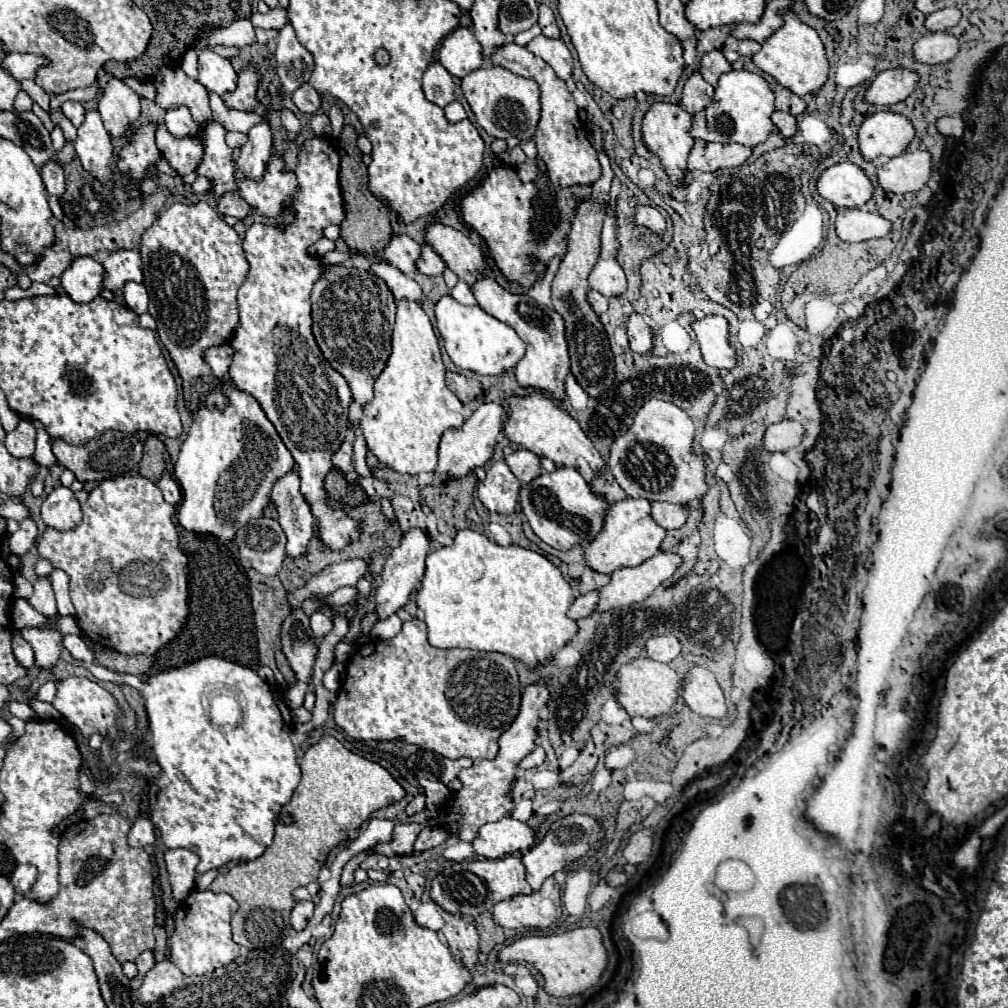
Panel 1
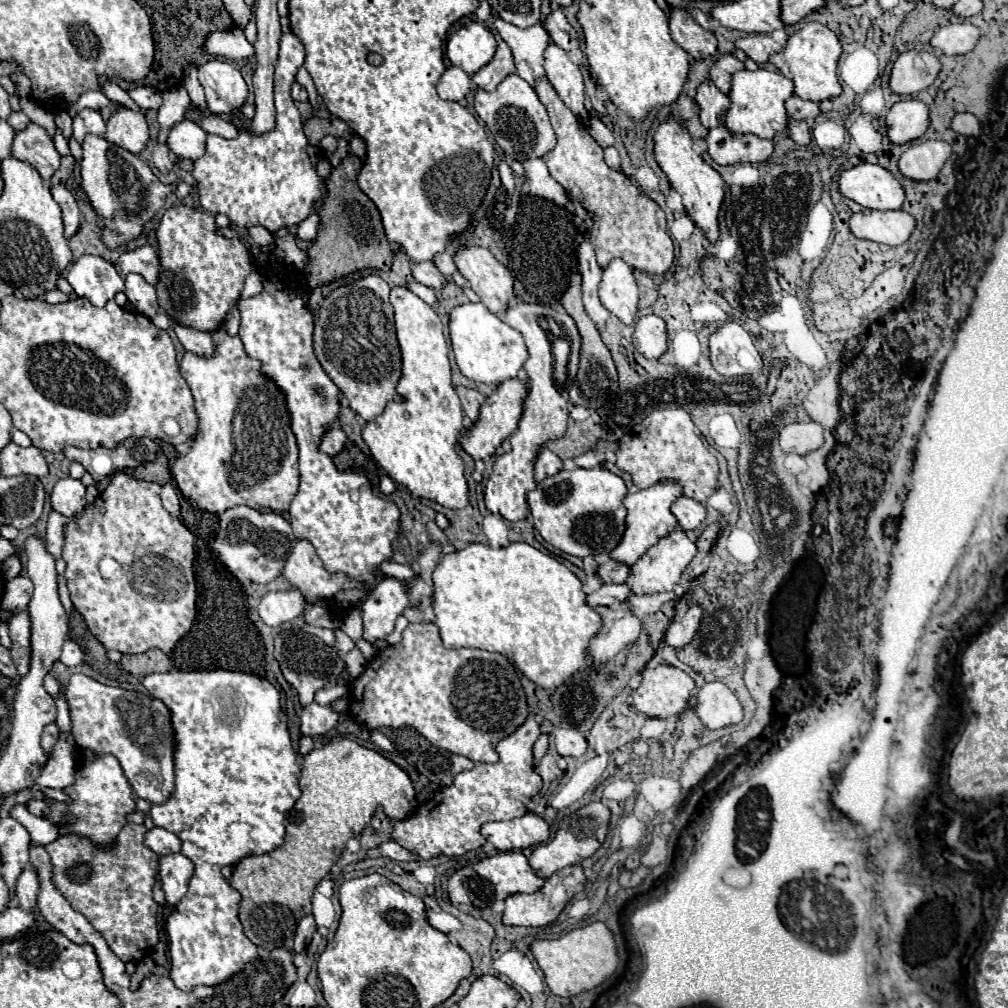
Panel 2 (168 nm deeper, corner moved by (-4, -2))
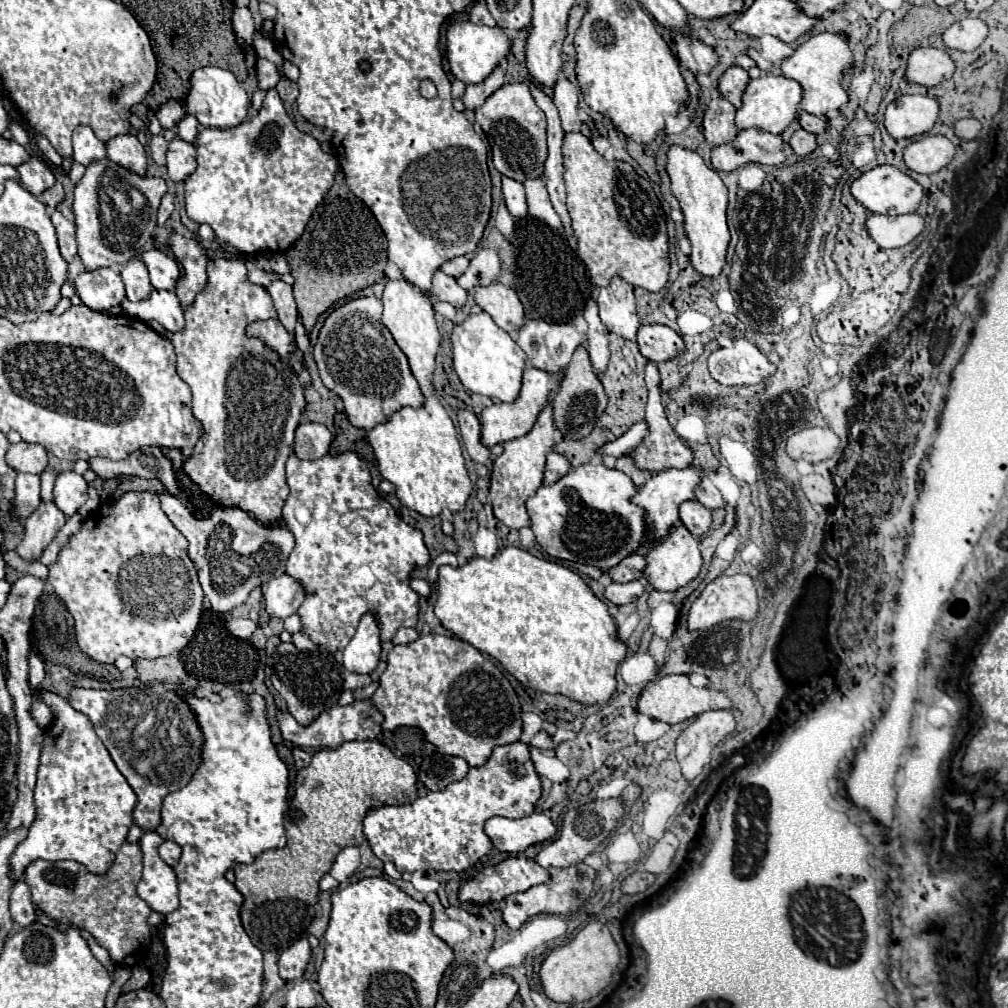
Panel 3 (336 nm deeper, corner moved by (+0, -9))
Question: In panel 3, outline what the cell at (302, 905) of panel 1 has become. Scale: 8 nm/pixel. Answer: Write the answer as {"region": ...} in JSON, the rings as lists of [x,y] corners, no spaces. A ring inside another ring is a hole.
{"region":[[[302,938],[296,944],[292,944],[286,952],[280,954],[280,958],[278,958],[280,978],[284,982],[292,982],[296,978],[302,978],[308,960],[310,960],[310,944],[306,938]]]}

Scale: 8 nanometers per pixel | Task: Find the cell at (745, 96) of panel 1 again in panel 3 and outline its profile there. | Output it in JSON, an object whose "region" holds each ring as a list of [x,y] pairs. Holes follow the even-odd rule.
{"region":[[[764,74],[756,80],[750,80],[744,92],[744,98],[742,98],[742,108],[736,112],[736,126],[738,128],[762,128],[772,134],[780,134],[796,118],[800,100],[802,100],[802,86],[796,80],[786,78],[786,76]]]}

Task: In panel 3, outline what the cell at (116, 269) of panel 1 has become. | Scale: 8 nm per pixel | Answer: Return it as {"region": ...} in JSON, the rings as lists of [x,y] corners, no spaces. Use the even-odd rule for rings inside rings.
{"region":[[[148,250],[142,254],[142,260],[150,272],[150,282],[158,290],[174,290],[176,282],[180,278],[180,266],[176,258],[160,252],[160,250]]]}

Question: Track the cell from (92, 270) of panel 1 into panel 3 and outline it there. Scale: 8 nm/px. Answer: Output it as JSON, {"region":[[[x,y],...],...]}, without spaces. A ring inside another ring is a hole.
{"region":[[[96,268],[92,272],[82,272],[76,280],[76,294],[82,302],[98,312],[108,312],[120,306],[126,298],[120,274],[114,268]]]}

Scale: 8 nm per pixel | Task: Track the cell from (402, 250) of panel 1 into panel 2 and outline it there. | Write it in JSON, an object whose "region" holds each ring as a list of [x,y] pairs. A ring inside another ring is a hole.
{"region":[[[424,261],[424,263],[412,263],[412,275],[418,283],[438,289],[446,283],[446,277],[434,267],[432,261]]]}

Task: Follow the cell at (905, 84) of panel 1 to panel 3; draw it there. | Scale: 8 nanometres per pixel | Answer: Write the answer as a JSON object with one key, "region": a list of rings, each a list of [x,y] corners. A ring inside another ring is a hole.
{"region":[[[928,46],[928,48],[916,48],[910,54],[906,78],[922,86],[936,86],[952,78],[954,70],[956,70],[956,64],[946,50]]]}

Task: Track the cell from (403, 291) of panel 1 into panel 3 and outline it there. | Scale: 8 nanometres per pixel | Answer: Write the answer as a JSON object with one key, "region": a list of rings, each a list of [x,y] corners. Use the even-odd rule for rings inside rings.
{"region":[[[434,302],[432,306],[434,306],[434,310],[440,312],[444,318],[456,322],[456,308],[454,308],[452,304],[448,304],[448,302]]]}

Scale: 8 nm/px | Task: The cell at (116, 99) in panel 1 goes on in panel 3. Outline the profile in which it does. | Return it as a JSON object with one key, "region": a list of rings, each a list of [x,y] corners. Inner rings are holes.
{"region":[[[120,134],[106,142],[108,158],[134,174],[146,176],[146,152],[134,134]]]}

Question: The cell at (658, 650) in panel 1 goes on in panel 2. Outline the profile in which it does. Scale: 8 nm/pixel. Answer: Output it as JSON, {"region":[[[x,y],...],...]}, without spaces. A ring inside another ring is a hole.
{"region":[[[696,605],[696,607],[690,607],[682,617],[676,617],[670,627],[666,629],[666,635],[664,635],[664,643],[672,649],[682,649],[684,645],[688,645],[698,629],[698,623],[700,623],[700,617],[702,617],[702,609]]]}

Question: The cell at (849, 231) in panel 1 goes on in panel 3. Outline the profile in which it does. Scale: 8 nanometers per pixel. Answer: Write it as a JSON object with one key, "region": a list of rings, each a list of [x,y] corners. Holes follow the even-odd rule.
{"region":[[[874,214],[866,222],[868,234],[882,248],[900,248],[912,242],[924,230],[924,218],[920,214],[888,216]]]}

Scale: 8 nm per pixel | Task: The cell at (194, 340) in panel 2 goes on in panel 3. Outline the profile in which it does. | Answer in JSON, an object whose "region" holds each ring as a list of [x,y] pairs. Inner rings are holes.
{"region":[[[152,288],[148,298],[140,302],[130,302],[126,298],[122,301],[122,308],[142,322],[156,320],[168,332],[178,332],[184,328],[184,312],[176,298],[174,290],[156,290]]]}

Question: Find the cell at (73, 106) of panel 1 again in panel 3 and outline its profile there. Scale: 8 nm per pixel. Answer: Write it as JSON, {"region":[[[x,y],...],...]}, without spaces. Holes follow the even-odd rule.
{"region":[[[78,126],[74,130],[74,160],[88,166],[106,158],[106,146],[100,142],[88,126]]]}

